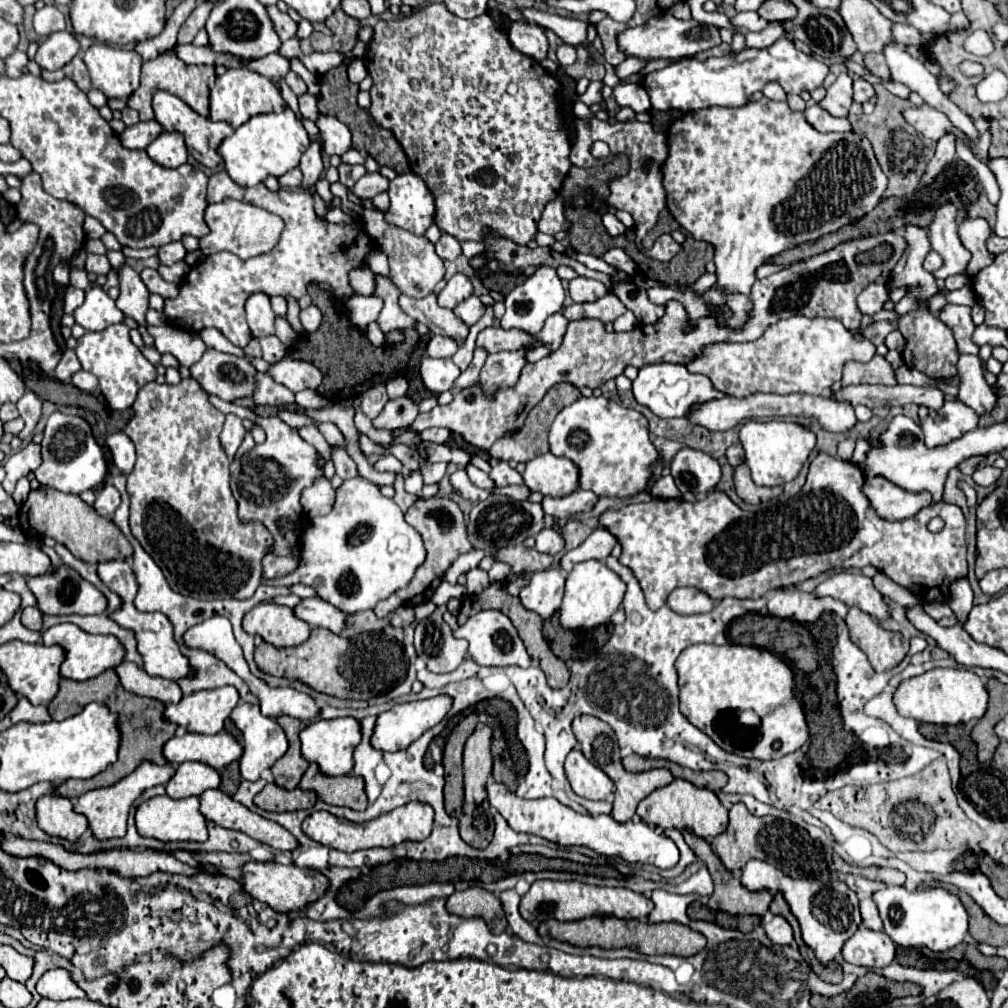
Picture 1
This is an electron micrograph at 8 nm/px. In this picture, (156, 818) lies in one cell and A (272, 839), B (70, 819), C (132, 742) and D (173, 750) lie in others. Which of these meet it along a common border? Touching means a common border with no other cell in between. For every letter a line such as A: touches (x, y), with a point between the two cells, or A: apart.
A: touches (200, 810)
B: apart
C: apart
D: apart

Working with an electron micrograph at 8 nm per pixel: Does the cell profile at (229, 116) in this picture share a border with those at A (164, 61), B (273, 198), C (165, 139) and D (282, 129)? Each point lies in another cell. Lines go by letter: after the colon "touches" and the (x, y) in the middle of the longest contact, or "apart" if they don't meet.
A: touches (209, 95)
B: apart
C: apart
D: touches (260, 113)

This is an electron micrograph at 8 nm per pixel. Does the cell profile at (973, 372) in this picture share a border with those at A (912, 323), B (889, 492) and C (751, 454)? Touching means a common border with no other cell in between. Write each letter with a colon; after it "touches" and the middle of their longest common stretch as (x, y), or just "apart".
A: touches (956, 365)
B: apart
C: apart

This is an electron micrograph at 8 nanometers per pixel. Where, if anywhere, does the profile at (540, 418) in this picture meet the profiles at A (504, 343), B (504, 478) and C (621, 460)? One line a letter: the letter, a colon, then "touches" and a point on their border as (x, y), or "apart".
A: apart
B: touches (507, 462)
C: touches (555, 417)

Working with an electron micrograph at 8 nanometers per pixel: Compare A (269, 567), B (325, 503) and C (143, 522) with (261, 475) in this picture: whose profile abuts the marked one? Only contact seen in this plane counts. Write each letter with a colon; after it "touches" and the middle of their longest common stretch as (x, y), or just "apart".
A: touches (283, 556)
B: touches (301, 497)
C: touches (237, 511)

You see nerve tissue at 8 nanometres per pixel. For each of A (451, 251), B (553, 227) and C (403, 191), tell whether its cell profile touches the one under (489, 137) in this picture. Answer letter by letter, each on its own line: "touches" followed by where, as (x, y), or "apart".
A: touches (453, 236)
B: touches (542, 212)
C: touches (428, 189)

